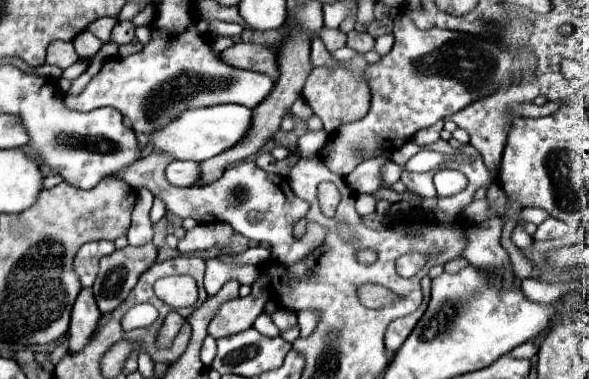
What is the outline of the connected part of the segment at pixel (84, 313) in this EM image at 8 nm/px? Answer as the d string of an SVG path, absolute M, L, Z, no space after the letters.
M83 288L71 312L69 350L67 350L69 354L77 354L79 350L83 350L83 346L89 342L91 334L95 332L99 318L101 318L101 312L97 310L97 304L93 302L93 292Z

